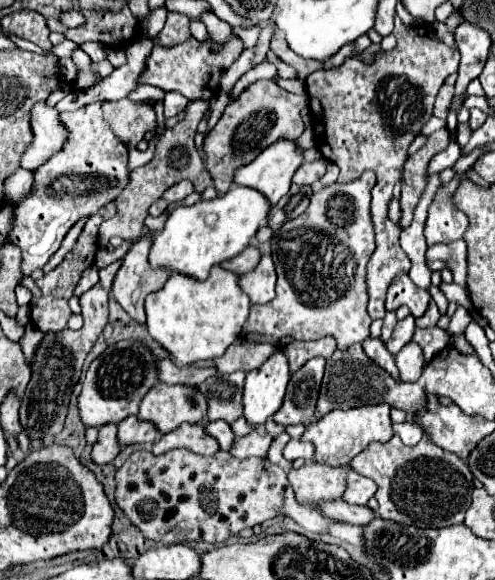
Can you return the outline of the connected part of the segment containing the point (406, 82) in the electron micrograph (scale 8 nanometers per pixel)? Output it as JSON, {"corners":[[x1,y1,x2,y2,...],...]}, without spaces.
{"corners":[[395,17,393,35,397,37,397,47,391,51,379,51,371,65,361,63,357,57,347,57,343,65,319,69,307,77,317,147,325,159,341,169,337,181,355,181,363,175,363,171,373,171,377,175,375,201,371,207,377,247,367,263,367,311,371,319,385,317,385,291,389,289,389,283,395,275,409,273,411,269,411,261,399,245,401,227,387,217,393,187,401,181,403,165,409,159,409,145,433,115,437,91,445,77,457,73,459,67,459,51,445,47,435,37,429,23,409,29,399,17]]}

